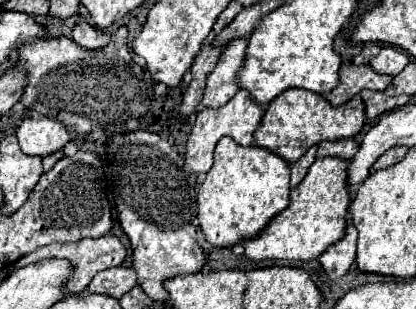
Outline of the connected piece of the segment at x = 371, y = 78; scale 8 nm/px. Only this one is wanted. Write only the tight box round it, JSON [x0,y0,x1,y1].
[326,63,392,107]

